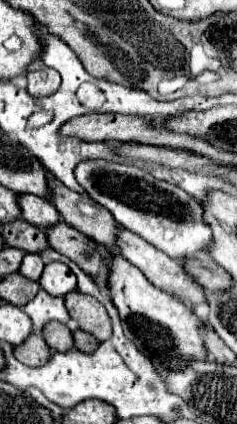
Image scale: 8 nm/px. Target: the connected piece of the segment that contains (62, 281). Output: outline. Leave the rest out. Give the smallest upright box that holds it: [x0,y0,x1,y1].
[39,261,75,297]

